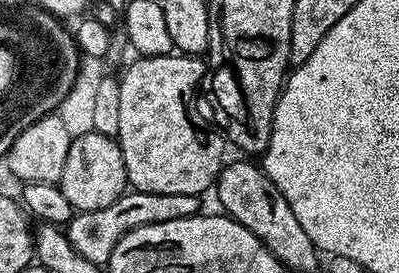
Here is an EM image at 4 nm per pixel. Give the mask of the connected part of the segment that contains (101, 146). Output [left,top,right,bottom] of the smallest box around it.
[59,132,127,210]

